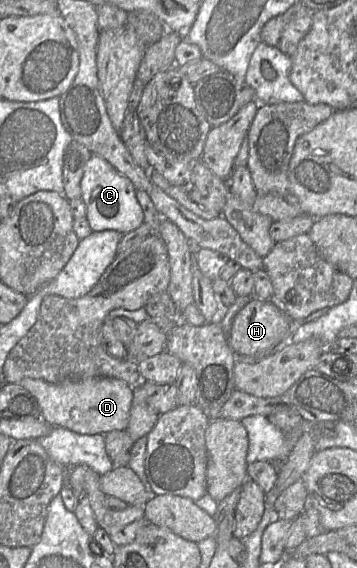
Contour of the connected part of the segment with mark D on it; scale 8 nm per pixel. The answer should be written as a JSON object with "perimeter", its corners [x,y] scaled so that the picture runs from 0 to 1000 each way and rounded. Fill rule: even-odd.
{"perimeter":[[[266,664],[137,674],[118,667],[67,665],[50,676],[98,699],[115,736],[148,752],[241,766],[297,766],[311,759],[353,757],[359,752],[375,681],[336,667]]]}

